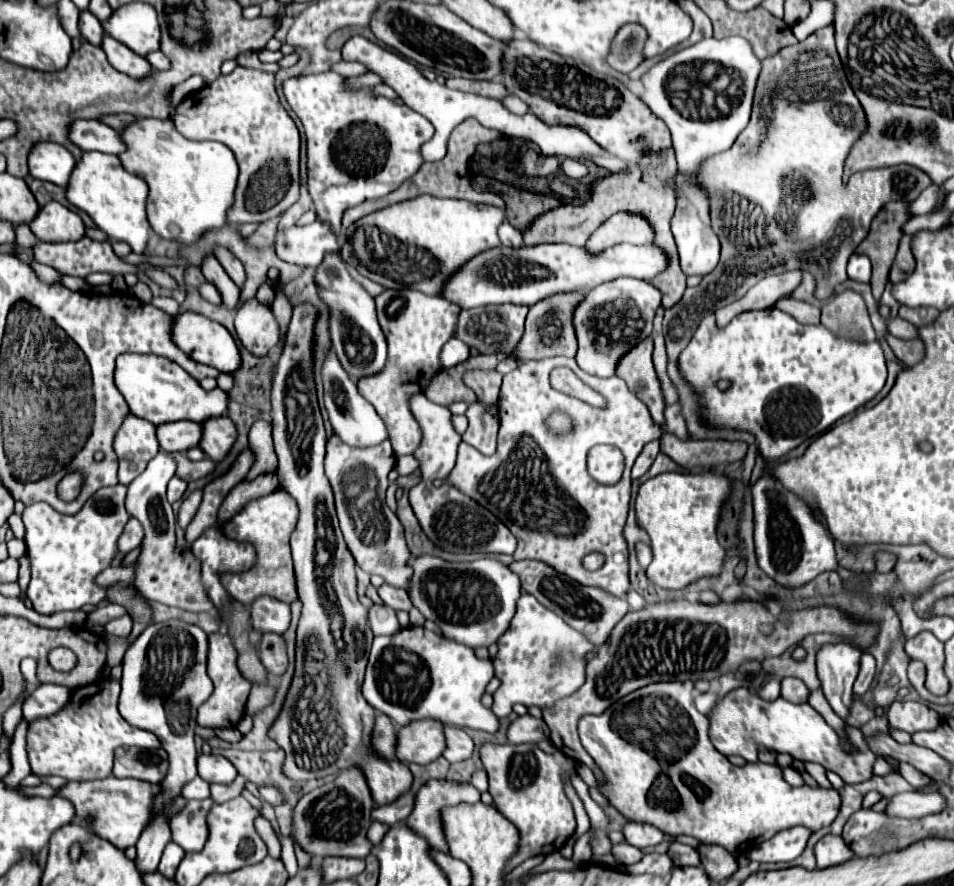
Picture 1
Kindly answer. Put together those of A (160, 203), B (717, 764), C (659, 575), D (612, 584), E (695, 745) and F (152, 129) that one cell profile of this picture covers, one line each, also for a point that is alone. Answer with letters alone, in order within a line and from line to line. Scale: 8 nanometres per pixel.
A F
B E
C
D

